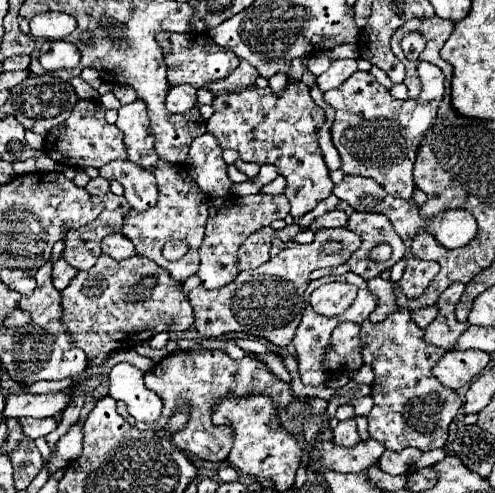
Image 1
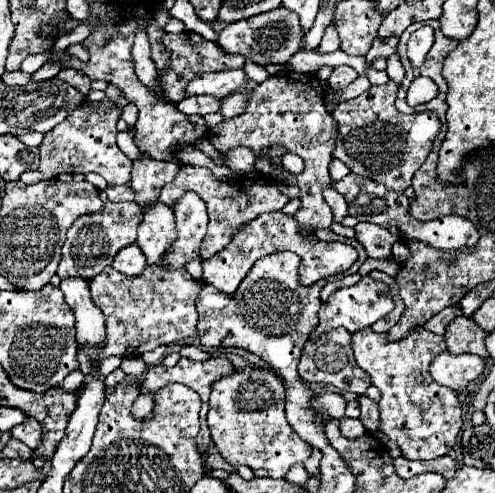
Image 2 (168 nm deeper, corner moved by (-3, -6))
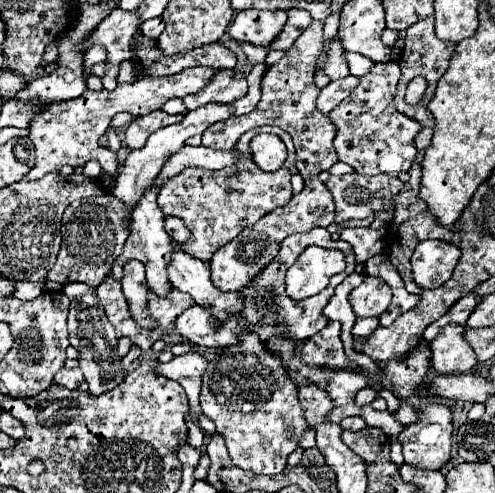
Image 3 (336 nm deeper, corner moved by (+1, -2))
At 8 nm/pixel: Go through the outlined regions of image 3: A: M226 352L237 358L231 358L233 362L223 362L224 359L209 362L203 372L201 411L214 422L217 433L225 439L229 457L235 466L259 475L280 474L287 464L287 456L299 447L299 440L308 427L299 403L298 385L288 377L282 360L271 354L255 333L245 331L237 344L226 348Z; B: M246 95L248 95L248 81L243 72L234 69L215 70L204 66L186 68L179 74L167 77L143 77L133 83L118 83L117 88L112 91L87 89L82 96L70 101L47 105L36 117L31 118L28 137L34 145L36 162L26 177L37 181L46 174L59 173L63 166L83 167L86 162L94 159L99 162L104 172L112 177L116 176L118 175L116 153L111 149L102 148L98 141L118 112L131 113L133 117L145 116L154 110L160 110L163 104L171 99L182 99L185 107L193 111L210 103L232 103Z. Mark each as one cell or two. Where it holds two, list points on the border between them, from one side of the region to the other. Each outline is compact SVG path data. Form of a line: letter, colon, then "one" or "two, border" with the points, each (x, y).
A: one
B: two, border (216, 70), (200, 89), (181, 98)

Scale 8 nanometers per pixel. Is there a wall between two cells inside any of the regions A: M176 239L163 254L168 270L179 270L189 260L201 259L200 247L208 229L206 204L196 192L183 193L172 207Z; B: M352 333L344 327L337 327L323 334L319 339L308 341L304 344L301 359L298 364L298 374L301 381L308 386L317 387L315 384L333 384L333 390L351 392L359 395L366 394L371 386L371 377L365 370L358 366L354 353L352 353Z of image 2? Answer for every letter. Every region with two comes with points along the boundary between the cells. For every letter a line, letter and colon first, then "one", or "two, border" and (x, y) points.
A: one
B: one

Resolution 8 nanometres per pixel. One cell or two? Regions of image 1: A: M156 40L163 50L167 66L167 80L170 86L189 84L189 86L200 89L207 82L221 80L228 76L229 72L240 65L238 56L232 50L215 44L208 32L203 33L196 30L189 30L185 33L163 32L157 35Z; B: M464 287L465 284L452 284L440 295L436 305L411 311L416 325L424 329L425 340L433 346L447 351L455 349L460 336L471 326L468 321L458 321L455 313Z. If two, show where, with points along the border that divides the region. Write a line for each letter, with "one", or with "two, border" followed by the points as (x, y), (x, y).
A: one
B: two, border (435, 305), (438, 309), (437, 313), (425, 329)

